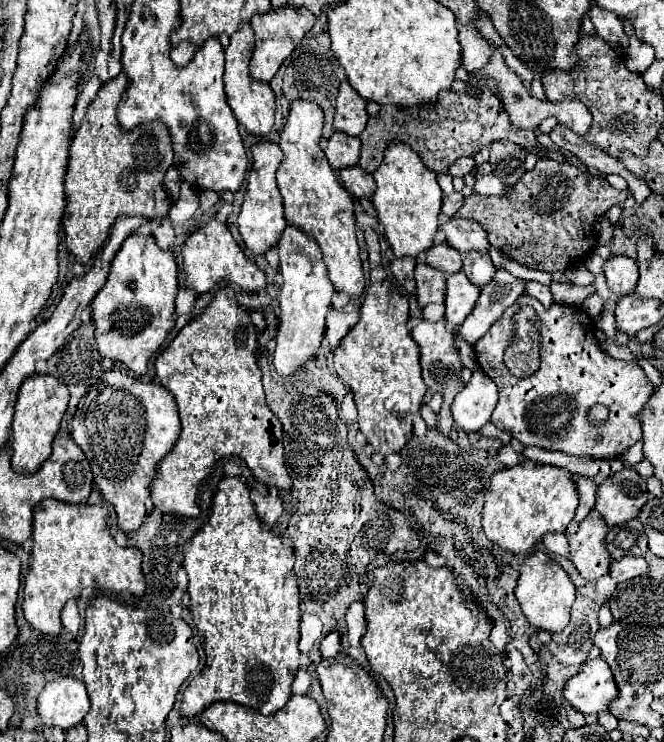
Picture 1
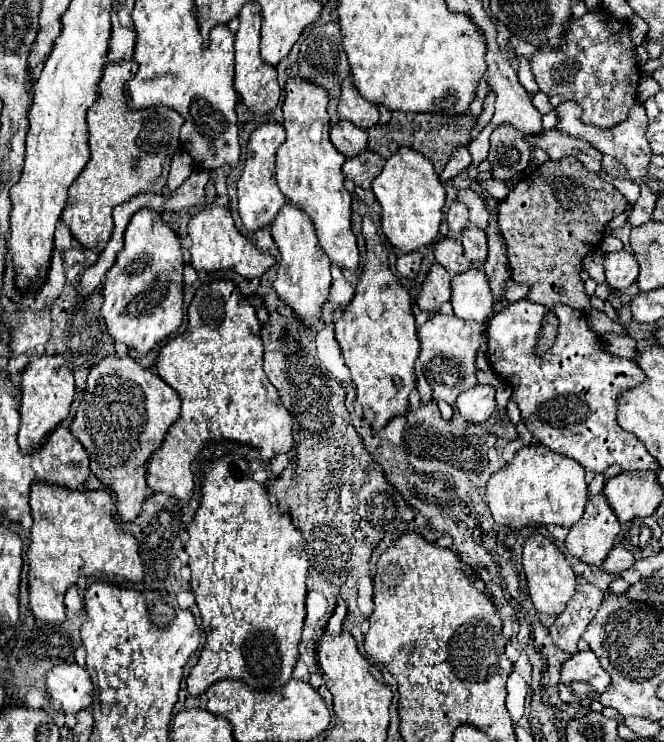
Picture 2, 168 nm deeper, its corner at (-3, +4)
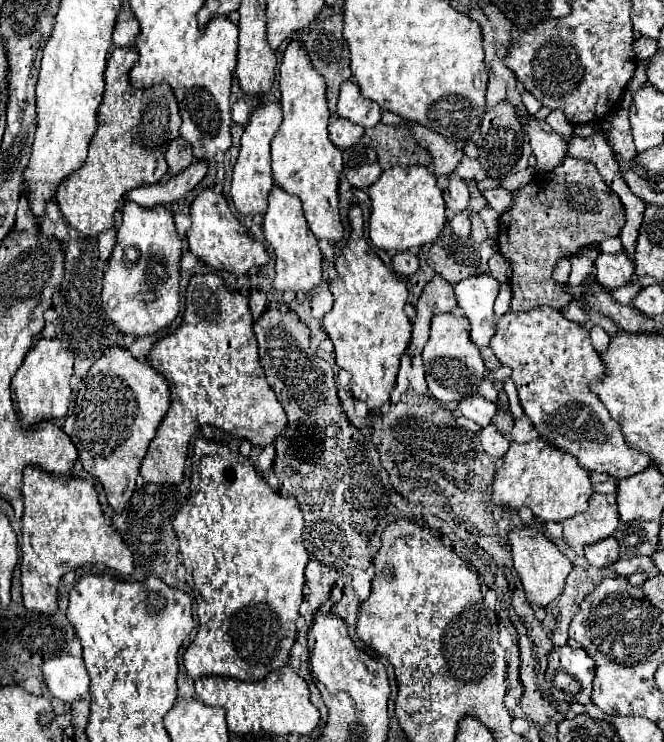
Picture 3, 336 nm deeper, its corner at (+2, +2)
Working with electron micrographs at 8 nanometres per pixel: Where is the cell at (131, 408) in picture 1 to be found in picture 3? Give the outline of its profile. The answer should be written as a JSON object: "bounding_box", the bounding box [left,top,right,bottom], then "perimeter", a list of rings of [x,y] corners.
{"bounding_box":[65,349,171,511],"perimeter":[[[107,349],[81,381],[71,415],[65,419],[65,433],[79,451],[83,469],[97,477],[107,501],[115,511],[123,511],[135,491],[139,465],[149,443],[171,405],[171,393],[149,363],[139,363],[127,349]]]}

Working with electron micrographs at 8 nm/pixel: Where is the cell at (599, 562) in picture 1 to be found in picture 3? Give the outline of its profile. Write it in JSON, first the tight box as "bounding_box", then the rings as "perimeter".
{"bounding_box":[563,493,619,551],"perimeter":[[[593,493],[589,499],[589,509],[575,515],[563,523],[563,537],[575,551],[583,551],[587,545],[603,541],[613,535],[619,525],[615,495]]]}

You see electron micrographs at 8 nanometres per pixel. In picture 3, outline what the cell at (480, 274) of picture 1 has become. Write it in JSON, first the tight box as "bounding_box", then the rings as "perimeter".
{"bounding_box":[449,211,471,237],"perimeter":[[[463,211],[459,215],[453,215],[449,225],[451,225],[453,235],[457,235],[457,237],[469,237],[471,235],[471,221],[469,221],[467,211]]]}

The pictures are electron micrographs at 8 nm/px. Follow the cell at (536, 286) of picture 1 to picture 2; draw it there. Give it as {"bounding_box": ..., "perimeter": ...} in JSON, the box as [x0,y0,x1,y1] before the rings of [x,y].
{"bounding_box":[500,279,528,303],"perimeter":[[[510,279],[510,281],[506,281],[500,299],[504,299],[506,303],[514,303],[514,301],[518,301],[518,299],[524,299],[524,297],[526,297],[526,291],[528,291],[526,287],[528,287],[528,285],[517,283]]]}

